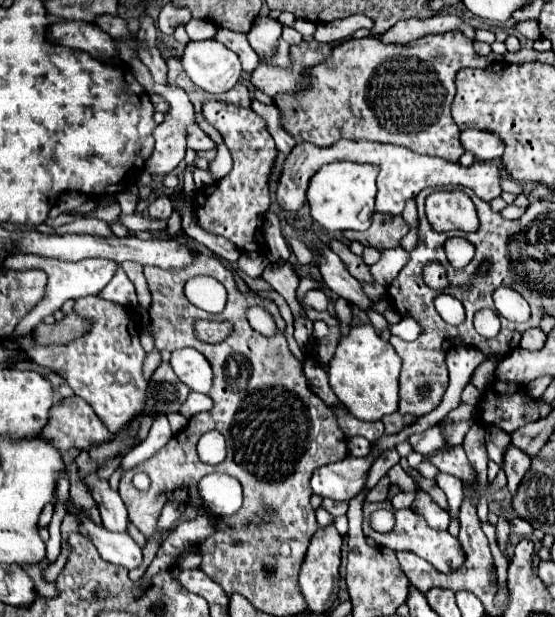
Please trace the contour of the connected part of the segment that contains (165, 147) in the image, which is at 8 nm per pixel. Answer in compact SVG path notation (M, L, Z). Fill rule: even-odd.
M132 59L132 61L128 63L128 67L130 67L130 71L134 73L134 77L136 77L140 83L148 85L148 91L150 91L150 93L158 93L158 95L162 95L164 99L168 99L168 103L170 103L170 113L166 115L164 123L154 129L156 145L154 145L154 151L152 151L150 159L146 161L146 171L148 171L150 175L168 175L168 173L172 173L172 171L178 167L178 163L184 159L184 153L186 153L186 127L188 127L188 125L194 125L194 107L190 105L190 99L186 97L186 93L182 93L182 89L174 89L174 87L168 87L168 85L156 85L156 83L152 81L152 77L148 77L150 71L146 69L146 65L142 65L140 59Z

